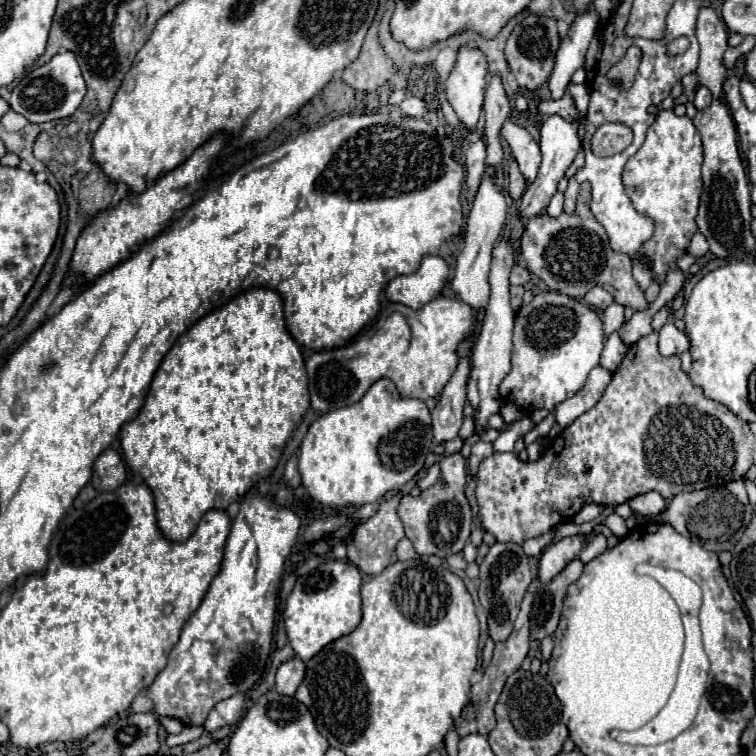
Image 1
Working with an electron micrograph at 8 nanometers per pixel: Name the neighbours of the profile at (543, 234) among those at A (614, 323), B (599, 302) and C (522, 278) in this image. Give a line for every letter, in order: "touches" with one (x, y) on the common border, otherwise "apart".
A: touches (620, 303)
B: touches (601, 287)
C: touches (526, 268)

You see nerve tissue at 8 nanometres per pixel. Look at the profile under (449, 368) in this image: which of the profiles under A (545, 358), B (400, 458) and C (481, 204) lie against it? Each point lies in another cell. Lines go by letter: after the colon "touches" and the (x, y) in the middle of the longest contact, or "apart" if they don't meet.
A: apart
B: touches (367, 390)
C: touches (466, 303)

